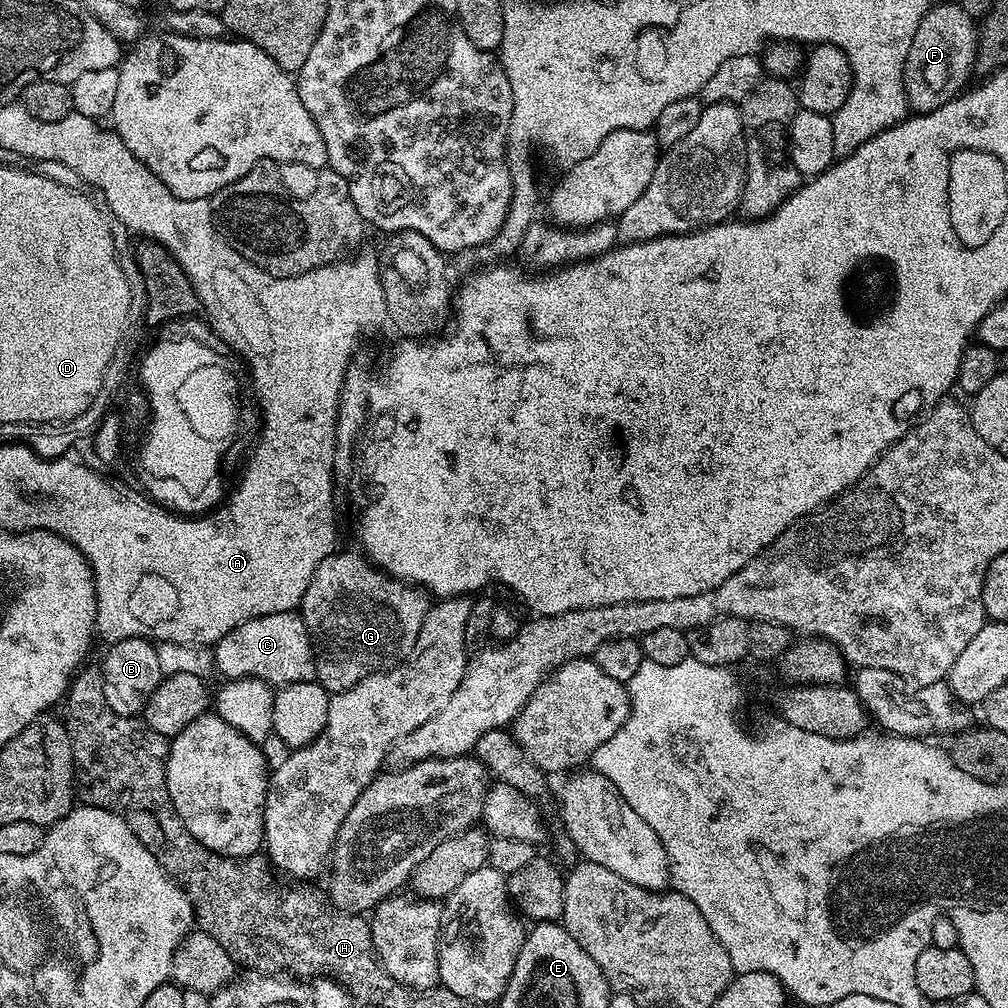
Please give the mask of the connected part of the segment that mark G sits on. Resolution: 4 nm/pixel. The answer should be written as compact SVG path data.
M337 550L333 552L331 556L323 557L322 562L318 562L318 566L314 570L314 578L310 578L310 586L306 586L306 594L302 598L302 602L298 609L301 618L304 619L305 626L308 627L308 635L311 636L314 645L316 654L316 680L325 688L325 690L327 690L327 692L329 692L329 694L350 690L350 686L362 682L362 678L366 678L370 674L387 669L389 665L399 661L401 658L411 656L412 649L416 647L418 634L422 630L422 622L426 618L426 614L430 607L429 597L425 595L419 587L409 586L377 570L359 551L356 552L343 552L343 550Z

